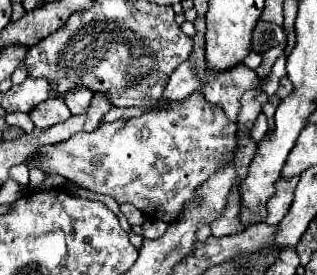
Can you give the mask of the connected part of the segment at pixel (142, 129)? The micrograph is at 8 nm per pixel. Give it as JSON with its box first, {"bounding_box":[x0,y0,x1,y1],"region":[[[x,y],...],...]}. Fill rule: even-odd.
{"bounding_box":[27,92,237,224],"region":[[[193,92],[187,100],[167,102],[161,108],[153,108],[139,118],[119,118],[115,122],[101,124],[101,128],[97,128],[95,132],[75,134],[63,144],[39,148],[39,152],[35,152],[27,166],[37,166],[43,172],[59,174],[75,182],[79,188],[97,194],[107,194],[115,198],[119,204],[133,204],[145,216],[171,224],[183,210],[183,204],[195,198],[195,188],[203,184],[211,174],[217,172],[217,168],[221,168],[231,158],[235,150],[235,134],[237,124],[231,122],[221,108],[207,102],[203,94]]]}

